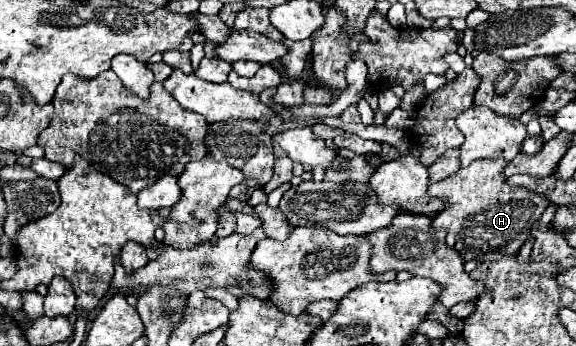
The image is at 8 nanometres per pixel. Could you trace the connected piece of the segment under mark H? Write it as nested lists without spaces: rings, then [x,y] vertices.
[[[481,159],[469,167],[461,167],[447,179],[429,187],[431,197],[449,203],[447,209],[433,217],[433,227],[447,227],[447,245],[455,249],[463,261],[491,263],[501,257],[517,255],[519,247],[531,233],[533,223],[547,209],[549,201],[525,187],[509,187],[503,177],[503,159]]]

